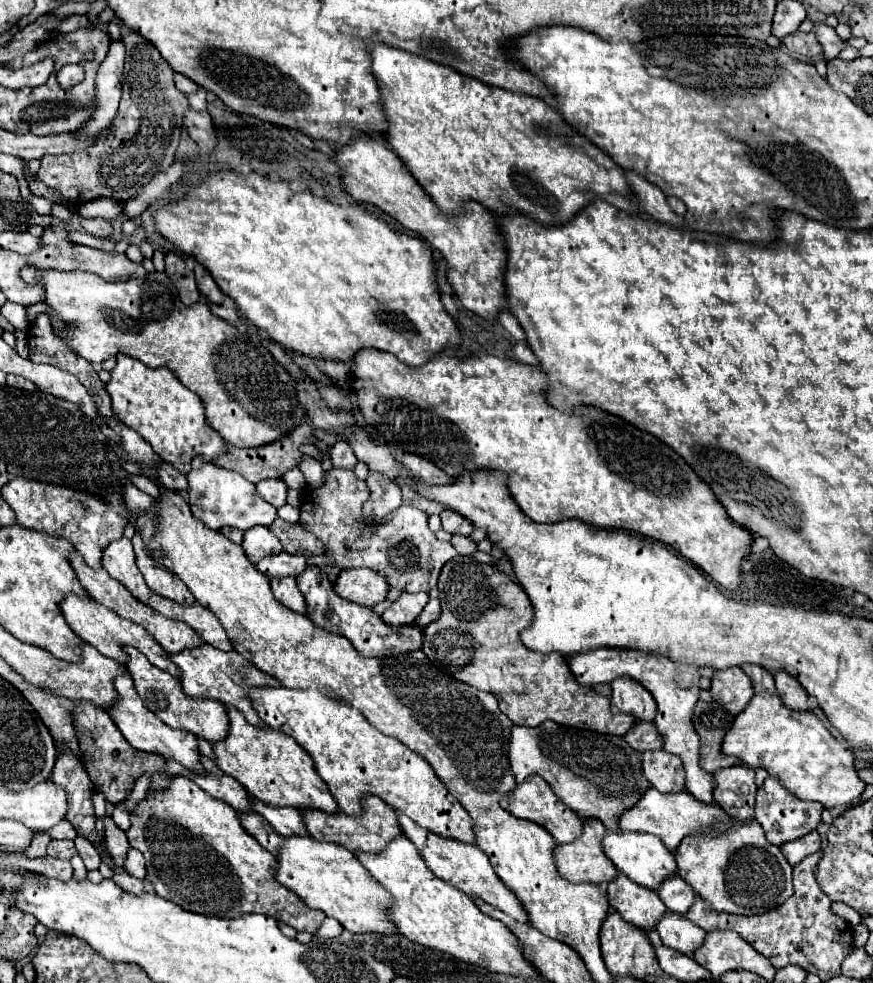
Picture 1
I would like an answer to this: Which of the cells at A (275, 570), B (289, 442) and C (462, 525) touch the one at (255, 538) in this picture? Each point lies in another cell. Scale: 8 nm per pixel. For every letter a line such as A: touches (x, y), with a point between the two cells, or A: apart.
A: touches (266, 555)
B: apart
C: apart

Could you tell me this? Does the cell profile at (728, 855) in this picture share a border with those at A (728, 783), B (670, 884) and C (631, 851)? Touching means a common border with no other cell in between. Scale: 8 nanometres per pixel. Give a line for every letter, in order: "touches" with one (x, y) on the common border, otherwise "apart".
A: touches (740, 819)
B: touches (687, 882)
C: touches (675, 861)

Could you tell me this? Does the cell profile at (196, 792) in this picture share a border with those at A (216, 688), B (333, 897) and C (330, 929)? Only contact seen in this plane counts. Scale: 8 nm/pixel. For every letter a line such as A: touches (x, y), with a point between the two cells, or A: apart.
A: apart
B: touches (294, 892)
C: touches (320, 925)

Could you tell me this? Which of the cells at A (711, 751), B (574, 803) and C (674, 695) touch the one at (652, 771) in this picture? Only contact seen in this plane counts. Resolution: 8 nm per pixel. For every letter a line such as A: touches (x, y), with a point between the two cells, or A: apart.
A: apart
B: touches (642, 770)
C: touches (682, 764)

